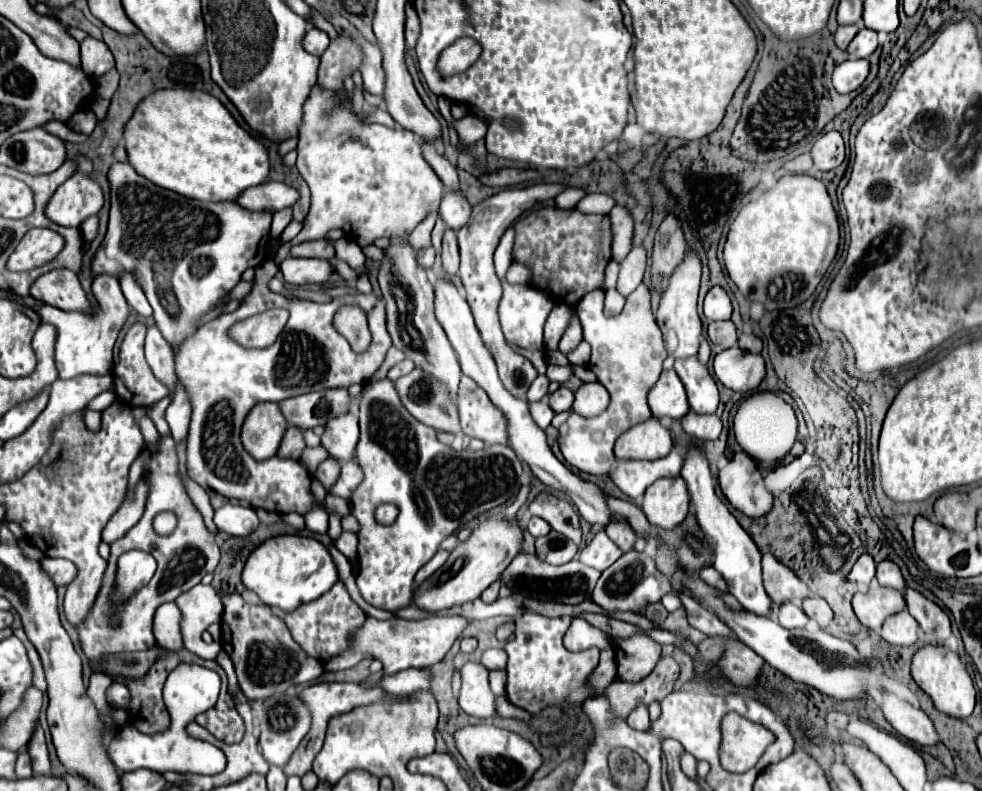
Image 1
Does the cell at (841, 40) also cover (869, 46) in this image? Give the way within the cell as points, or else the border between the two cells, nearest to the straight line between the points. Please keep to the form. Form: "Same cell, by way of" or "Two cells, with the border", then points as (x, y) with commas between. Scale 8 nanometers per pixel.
Two cells, with the border (847, 51), (850, 42), (852, 42), (852, 40), (856, 37), (856, 34), (858, 34), (858, 32), (860, 31), (860, 26)

